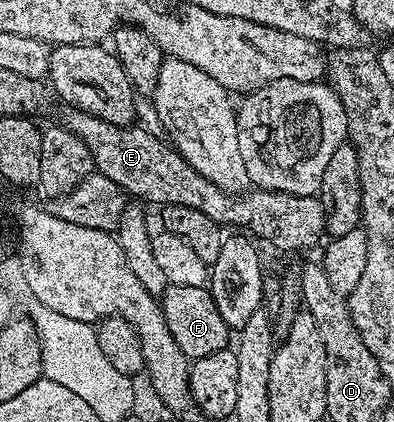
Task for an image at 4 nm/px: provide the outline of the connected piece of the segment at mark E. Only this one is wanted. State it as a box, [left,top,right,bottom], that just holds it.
[62,109,327,251]

